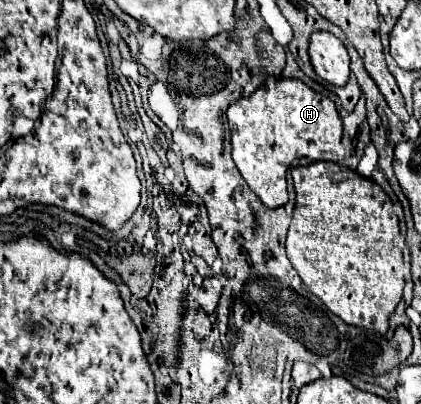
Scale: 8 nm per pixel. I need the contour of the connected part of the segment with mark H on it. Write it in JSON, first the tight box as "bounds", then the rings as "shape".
{"bounds":[226,79,342,207],"shape":[[[266,79],[262,87],[258,87],[250,97],[238,99],[238,103],[232,103],[226,111],[230,135],[232,135],[232,159],[242,173],[248,187],[260,197],[260,201],[270,207],[282,207],[288,201],[286,191],[286,169],[288,165],[298,157],[308,157],[310,145],[314,143],[320,153],[332,151],[340,139],[342,139],[342,121],[336,111],[336,105],[332,99],[312,91],[308,85],[304,85],[298,79]]]}

